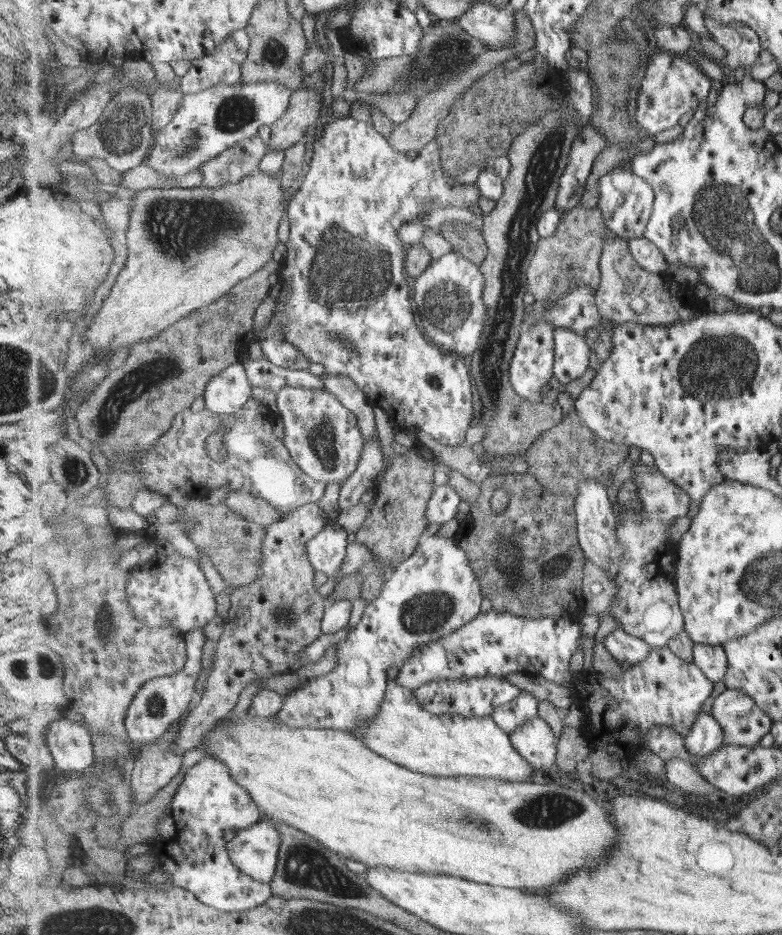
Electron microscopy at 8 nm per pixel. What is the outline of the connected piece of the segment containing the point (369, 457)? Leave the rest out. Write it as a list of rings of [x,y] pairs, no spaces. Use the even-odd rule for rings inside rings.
[[[377,436],[373,440],[365,440],[365,450],[361,454],[357,470],[343,483],[340,490],[340,510],[351,510],[359,506],[365,492],[374,490],[375,478],[383,470],[383,454]]]

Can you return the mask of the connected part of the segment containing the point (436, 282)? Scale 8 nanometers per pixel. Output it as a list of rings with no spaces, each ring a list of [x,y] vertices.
[[[448,253],[416,278],[406,274],[414,298],[413,312],[417,313],[424,334],[433,343],[445,350],[470,357],[480,344],[485,333],[487,306],[483,302],[485,276],[479,270],[479,262],[470,254]]]

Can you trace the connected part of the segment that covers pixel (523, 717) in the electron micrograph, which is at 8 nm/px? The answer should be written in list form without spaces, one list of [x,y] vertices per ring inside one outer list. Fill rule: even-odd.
[[[521,690],[519,698],[498,706],[491,717],[511,736],[517,728],[537,716],[537,706],[539,704],[535,696],[526,690]]]

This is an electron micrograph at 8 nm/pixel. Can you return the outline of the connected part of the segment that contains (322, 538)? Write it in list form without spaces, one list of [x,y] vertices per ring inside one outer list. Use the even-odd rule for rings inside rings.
[[[328,523],[325,530],[307,543],[307,556],[315,570],[336,577],[348,546],[347,532],[338,523]]]

